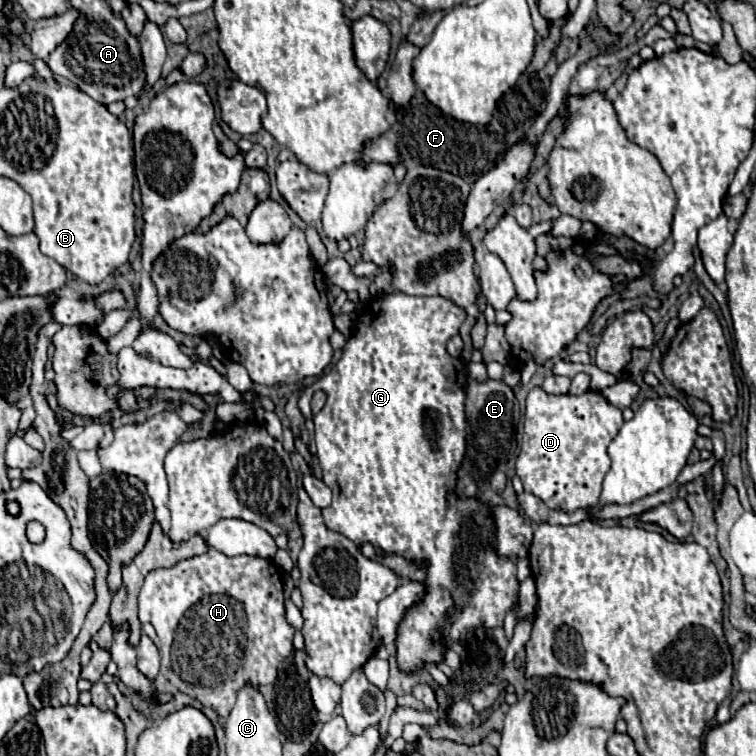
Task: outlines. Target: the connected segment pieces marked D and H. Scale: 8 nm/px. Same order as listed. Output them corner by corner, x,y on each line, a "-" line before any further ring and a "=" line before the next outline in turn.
533,387
527,395
525,435
515,463
515,471
523,483
523,489
539,497
549,509
565,511
569,515
577,509
597,507
601,497
601,481
609,471
607,447
623,423
621,409
613,407
599,391
587,391
583,395
549,395
541,387
=
209,549
203,555
179,561
175,567
153,569
139,593
139,619
149,621
161,639
161,673
169,683
215,709
221,719
233,709
241,685
247,681
253,685
273,683
281,661
293,653
293,629
285,621
281,571
273,561
261,557
227,557

